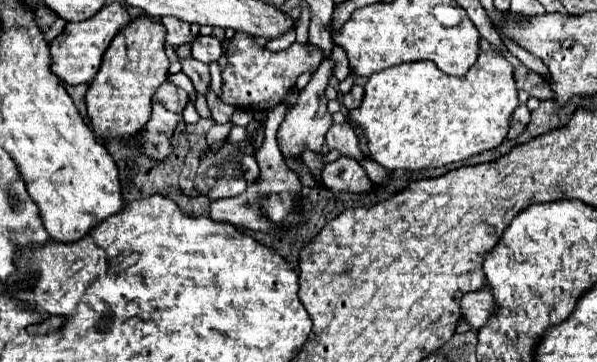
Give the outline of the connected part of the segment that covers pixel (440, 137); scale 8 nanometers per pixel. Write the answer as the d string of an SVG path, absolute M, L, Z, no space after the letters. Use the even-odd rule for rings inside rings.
M480 51L476 67L472 67L464 77L450 77L442 73L432 61L416 61L402 63L400 67L390 67L388 71L372 75L364 91L366 93L360 107L352 109L348 115L368 139L370 159L380 163L388 171L422 171L430 167L444 167L448 163L464 161L472 155L494 149L504 141L510 115L518 107L512 65L504 55L490 51Z

